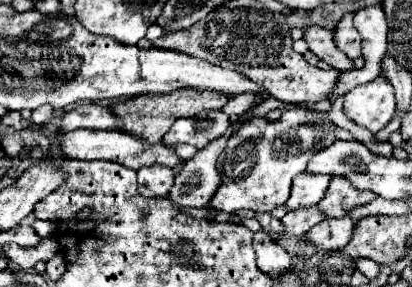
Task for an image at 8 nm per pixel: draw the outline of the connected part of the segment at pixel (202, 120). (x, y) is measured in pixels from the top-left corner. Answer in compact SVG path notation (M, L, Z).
M207 110L203 116L179 118L171 130L165 134L163 142L167 146L175 146L177 142L191 144L195 148L207 146L207 142L223 136L231 126L229 116L223 110Z

